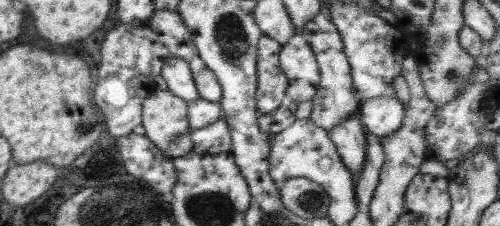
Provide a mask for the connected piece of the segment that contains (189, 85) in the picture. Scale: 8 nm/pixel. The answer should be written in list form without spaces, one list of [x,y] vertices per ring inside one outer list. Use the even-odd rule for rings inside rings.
[[[169,57],[163,65],[161,76],[167,81],[168,90],[175,96],[187,102],[200,98],[190,67],[181,57]]]

